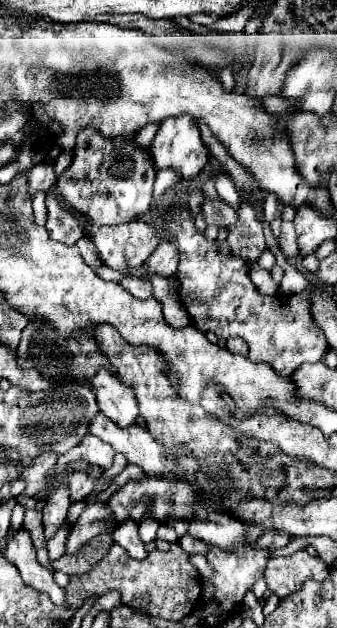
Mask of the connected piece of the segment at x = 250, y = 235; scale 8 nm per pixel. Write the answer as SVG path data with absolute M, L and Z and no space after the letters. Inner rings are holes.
M242 197L242 207L238 209L238 225L230 227L228 247L230 247L232 255L244 259L250 265L256 263L258 257L266 249L262 225L256 217L256 211L244 197Z

